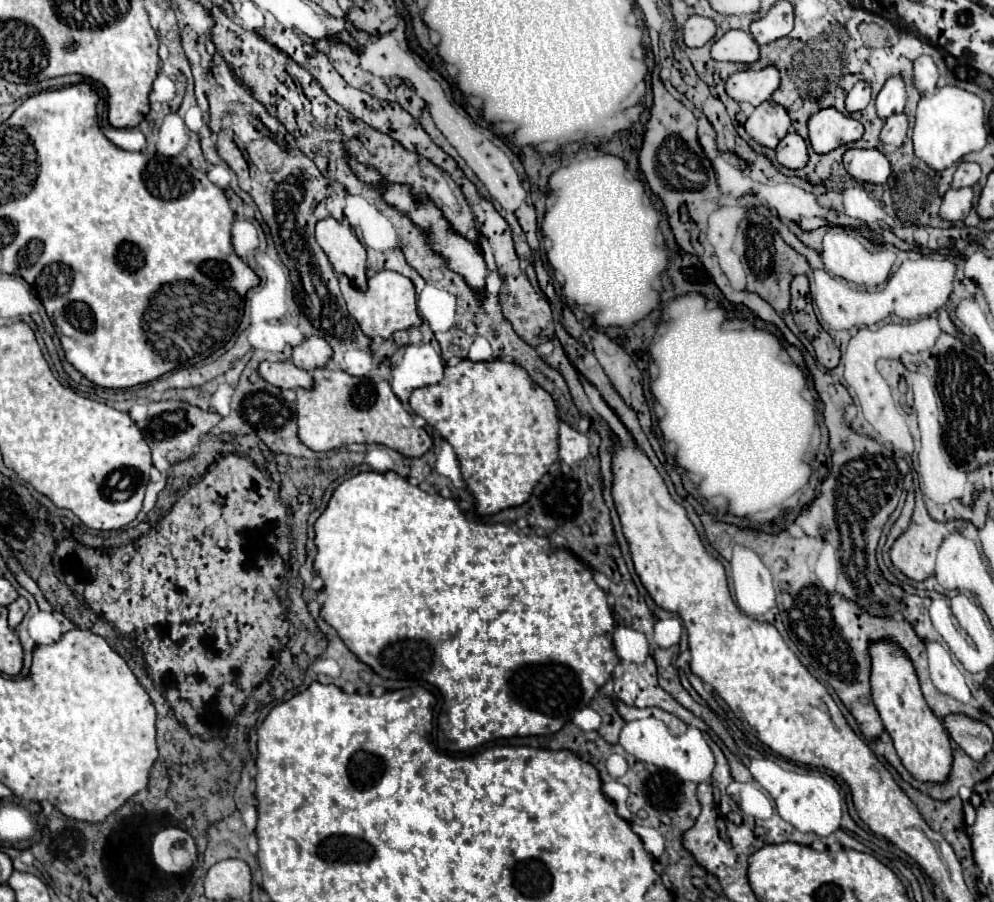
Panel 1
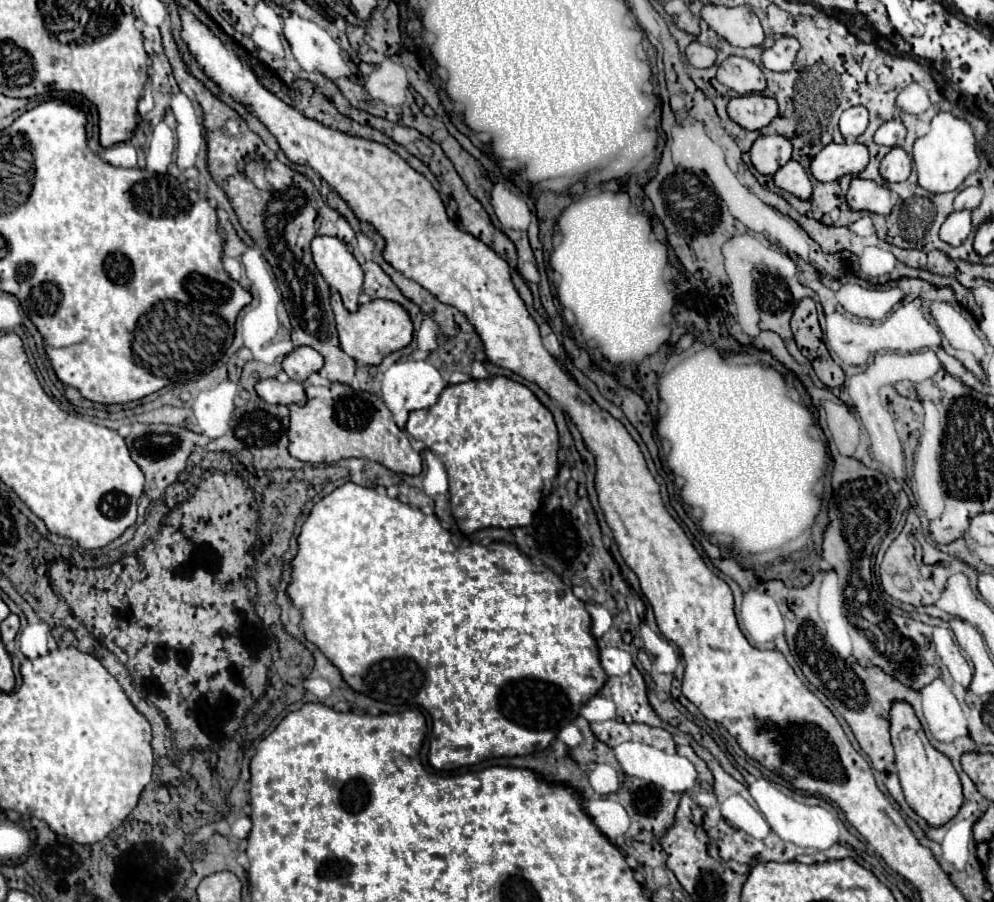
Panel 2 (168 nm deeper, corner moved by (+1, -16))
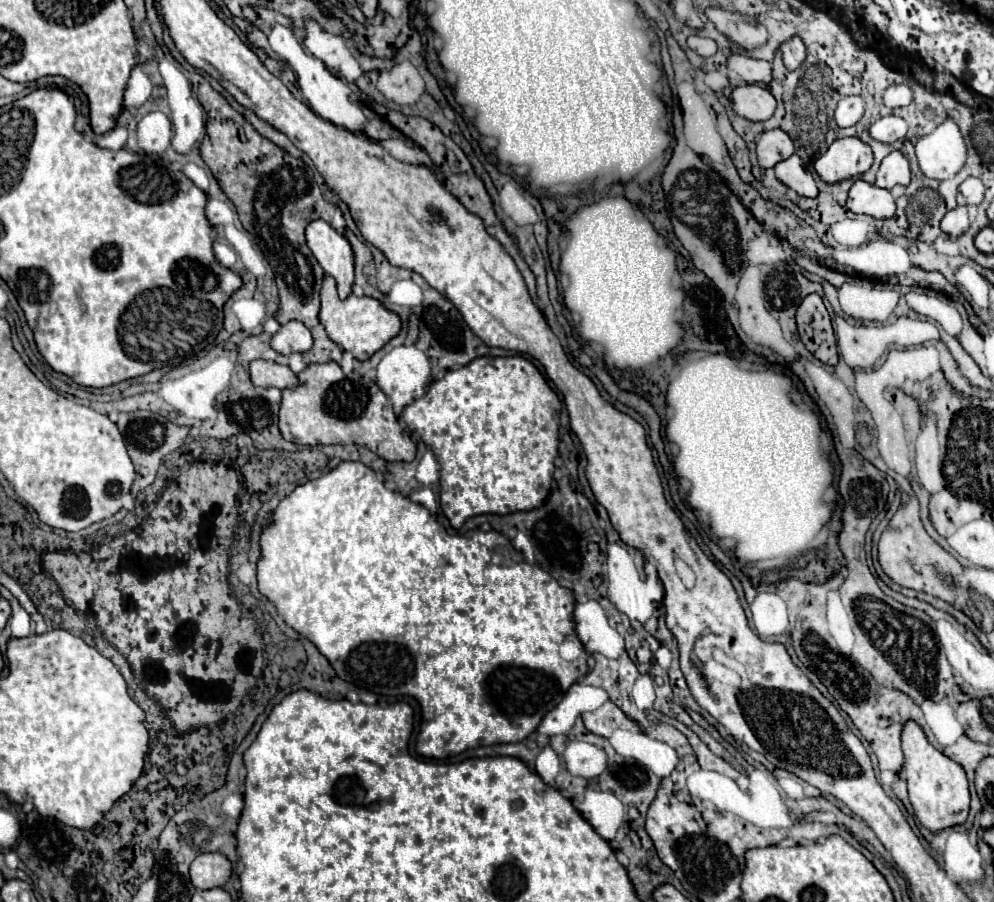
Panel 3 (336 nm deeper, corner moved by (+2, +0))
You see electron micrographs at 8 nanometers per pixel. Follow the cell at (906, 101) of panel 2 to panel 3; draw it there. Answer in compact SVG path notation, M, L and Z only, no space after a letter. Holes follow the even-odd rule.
M894 84L890 86L884 96L882 96L884 104L892 110L896 108L902 108L902 106L908 106L912 102L912 90L906 86L906 84Z

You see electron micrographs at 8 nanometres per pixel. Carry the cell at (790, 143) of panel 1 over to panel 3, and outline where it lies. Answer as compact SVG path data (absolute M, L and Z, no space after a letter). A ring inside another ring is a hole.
M790 156L788 160L780 162L774 166L776 170L776 178L786 184L790 190L794 190L798 196L804 198L816 198L818 196L818 188L816 182L812 178L812 174L808 172L808 168L804 166L800 156Z

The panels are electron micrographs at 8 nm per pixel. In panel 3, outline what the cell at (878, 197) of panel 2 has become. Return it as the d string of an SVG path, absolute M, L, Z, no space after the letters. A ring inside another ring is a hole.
M856 180L848 194L848 210L854 214L868 214L884 220L894 216L896 204L888 190L882 190L864 180Z

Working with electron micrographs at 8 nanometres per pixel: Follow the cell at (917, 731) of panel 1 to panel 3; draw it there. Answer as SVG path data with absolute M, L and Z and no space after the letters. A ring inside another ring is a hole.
M906 722L902 730L902 752L908 778L908 794L920 824L928 828L932 834L938 834L944 828L964 824L970 812L970 792L966 772L962 770L962 766L938 752L928 742L926 734L916 722Z

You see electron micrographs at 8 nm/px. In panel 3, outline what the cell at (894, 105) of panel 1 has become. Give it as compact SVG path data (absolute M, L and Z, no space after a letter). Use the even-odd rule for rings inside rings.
M892 114L892 116L884 116L878 122L874 122L868 132L874 140L884 142L884 144L892 144L892 142L902 140L906 136L908 124L900 116Z

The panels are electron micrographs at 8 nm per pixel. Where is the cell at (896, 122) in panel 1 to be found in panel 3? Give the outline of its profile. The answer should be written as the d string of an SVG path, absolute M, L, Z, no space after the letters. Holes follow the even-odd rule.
M894 150L892 154L888 154L882 160L878 176L876 176L876 186L892 190L898 184L900 186L910 184L910 166L908 166L908 160L904 158L904 154Z

